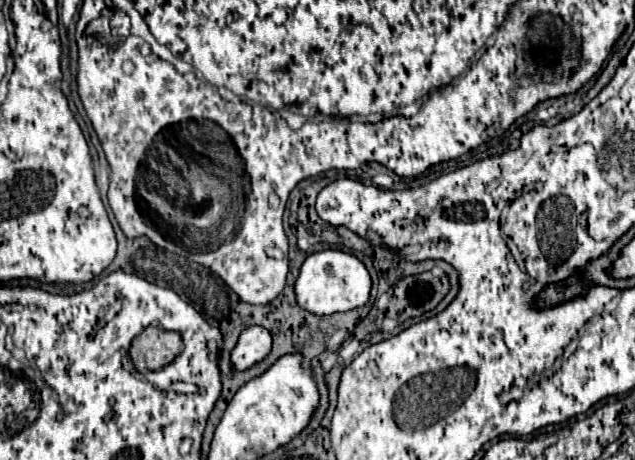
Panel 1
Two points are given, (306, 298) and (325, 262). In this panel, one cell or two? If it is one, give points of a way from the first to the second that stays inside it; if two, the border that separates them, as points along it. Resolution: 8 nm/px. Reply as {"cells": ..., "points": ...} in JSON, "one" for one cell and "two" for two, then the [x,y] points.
{"cells":"one","points":[[319,279]]}

